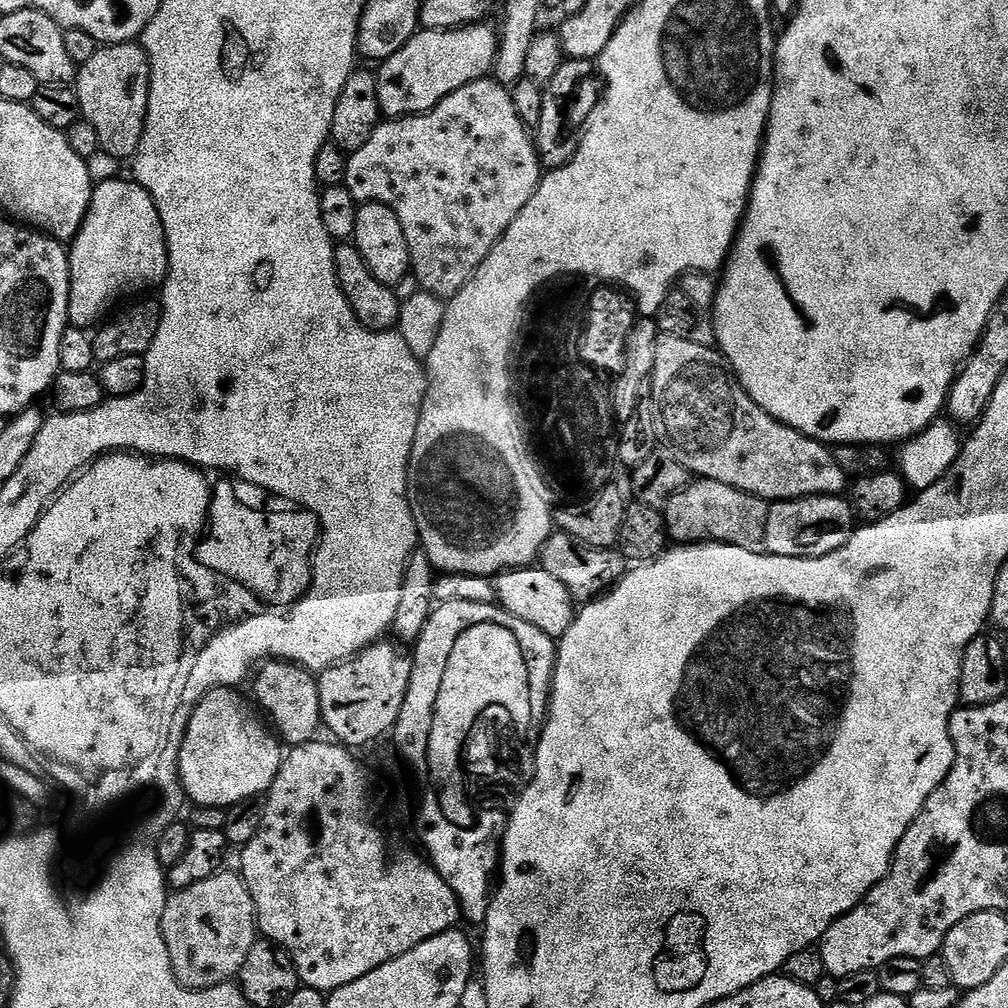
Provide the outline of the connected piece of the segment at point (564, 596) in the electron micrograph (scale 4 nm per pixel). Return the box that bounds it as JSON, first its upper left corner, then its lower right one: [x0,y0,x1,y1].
[494,566,578,638]

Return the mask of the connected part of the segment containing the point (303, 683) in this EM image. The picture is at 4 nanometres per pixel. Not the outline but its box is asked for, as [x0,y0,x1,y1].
[251,660,322,745]

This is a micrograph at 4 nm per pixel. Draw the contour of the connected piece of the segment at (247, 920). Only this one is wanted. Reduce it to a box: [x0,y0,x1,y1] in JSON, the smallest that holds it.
[162,870,258,988]

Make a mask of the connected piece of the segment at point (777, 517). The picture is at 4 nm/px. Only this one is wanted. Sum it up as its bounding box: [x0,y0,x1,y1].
[763,495,854,558]

